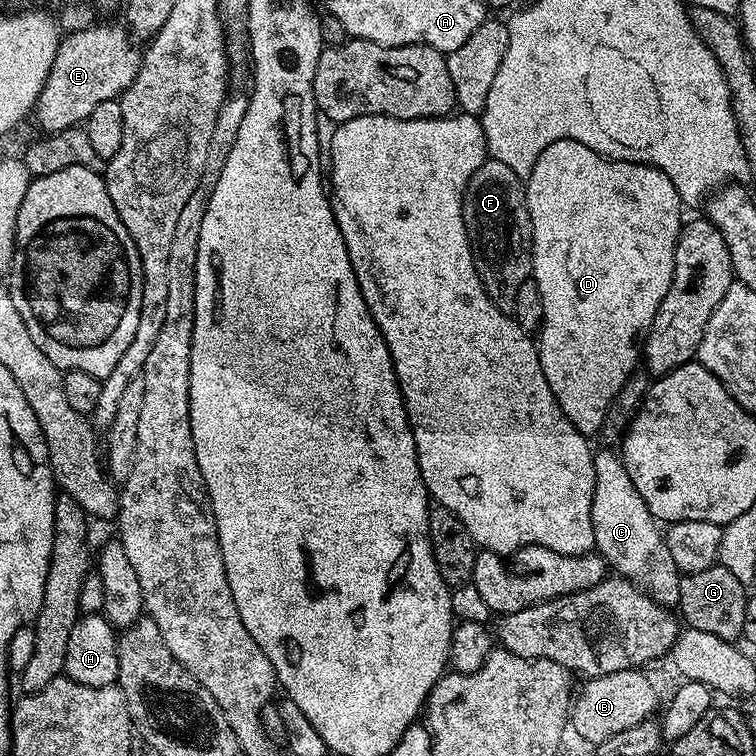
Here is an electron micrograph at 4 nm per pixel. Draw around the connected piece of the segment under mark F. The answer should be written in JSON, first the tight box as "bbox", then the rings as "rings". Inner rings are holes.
{"bbox":[464,160,532,313],"rings":[[[485,160],[464,191],[464,225],[482,286],[503,312],[511,313],[518,289],[532,274],[532,223],[522,177],[502,162]]]}

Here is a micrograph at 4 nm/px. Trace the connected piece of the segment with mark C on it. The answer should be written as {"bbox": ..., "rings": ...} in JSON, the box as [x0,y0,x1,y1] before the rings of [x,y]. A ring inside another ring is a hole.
{"bbox":[591,449,682,607],"rings":[[[601,449],[593,453],[595,484],[591,522],[594,526],[595,551],[617,575],[639,585],[664,607],[677,607],[682,574],[677,570],[665,544],[661,527],[656,517],[650,514],[638,490],[635,490],[623,459],[617,453],[614,455],[613,449]]]}

